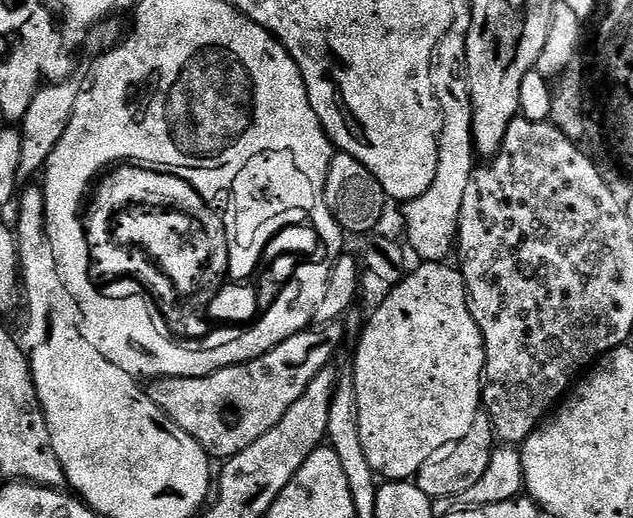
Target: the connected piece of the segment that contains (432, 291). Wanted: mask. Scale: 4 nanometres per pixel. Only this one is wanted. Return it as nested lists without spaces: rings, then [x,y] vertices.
[[[426,262],[418,267],[418,270],[410,269],[404,275],[406,278],[378,304],[377,311],[370,316],[369,323],[357,342],[357,355],[351,359],[355,376],[355,396],[359,404],[359,440],[363,440],[363,452],[367,452],[367,464],[371,464],[374,474],[385,480],[409,480],[416,476],[419,468],[423,468],[423,464],[427,462],[427,456],[431,456],[431,452],[439,452],[439,448],[463,440],[463,436],[471,432],[483,406],[481,388],[485,377],[485,345],[479,332],[479,324],[475,324],[475,316],[469,307],[469,294],[465,290],[460,269],[453,267],[452,270],[445,262]]]

